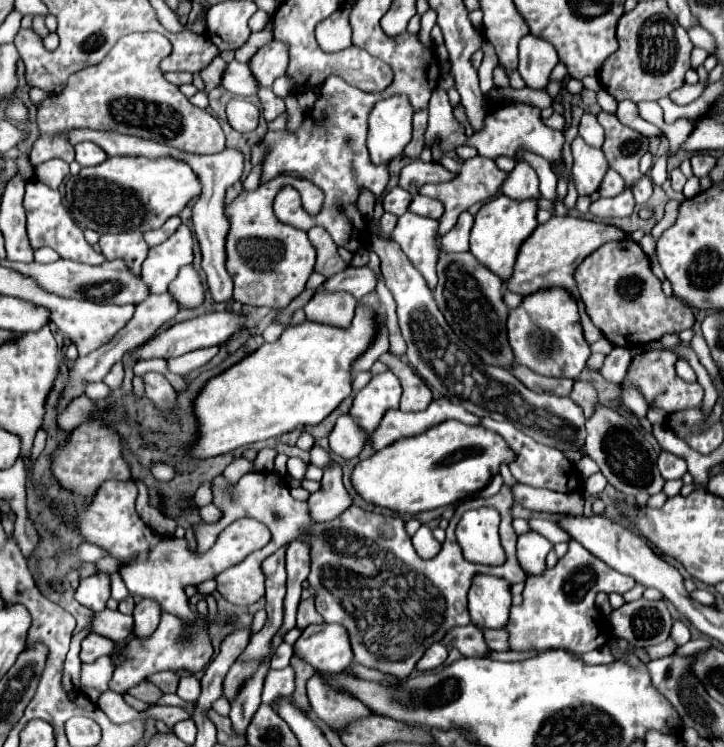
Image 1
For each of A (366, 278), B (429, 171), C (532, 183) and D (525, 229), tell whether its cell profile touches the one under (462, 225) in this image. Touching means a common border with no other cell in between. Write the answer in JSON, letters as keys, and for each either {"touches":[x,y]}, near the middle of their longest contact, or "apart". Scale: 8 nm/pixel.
{"A":"apart","B":"apart","C":"apart","D":{"touches":[469,233]}}

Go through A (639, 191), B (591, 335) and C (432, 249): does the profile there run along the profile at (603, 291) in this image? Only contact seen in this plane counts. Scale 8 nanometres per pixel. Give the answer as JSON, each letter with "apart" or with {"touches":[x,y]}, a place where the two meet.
{"A":"apart","B":{"touches":[592,323]},"C":"apart"}

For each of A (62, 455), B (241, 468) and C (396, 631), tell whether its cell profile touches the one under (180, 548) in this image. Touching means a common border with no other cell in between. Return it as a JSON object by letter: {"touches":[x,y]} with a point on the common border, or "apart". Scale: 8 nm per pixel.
{"A":{"touches":[109,480]},"B":"apart","C":{"touches":[250,553]}}

